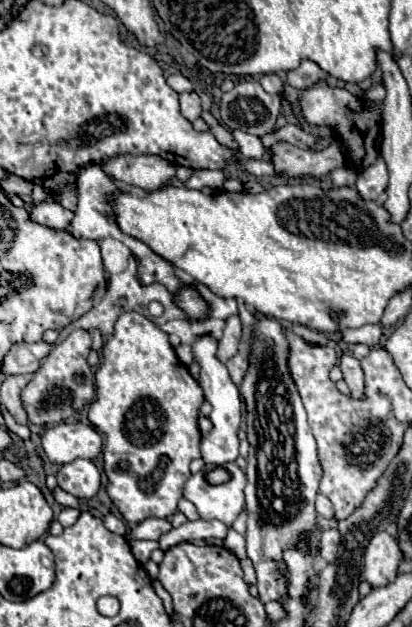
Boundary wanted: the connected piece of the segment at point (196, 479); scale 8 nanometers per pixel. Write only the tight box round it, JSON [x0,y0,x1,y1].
[184,463,246,527]

